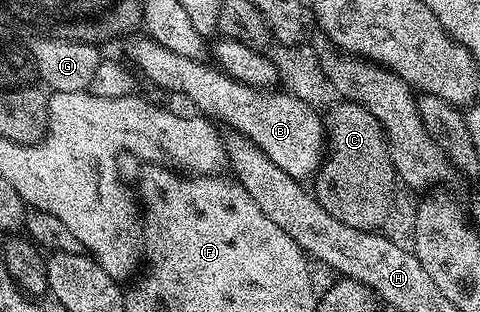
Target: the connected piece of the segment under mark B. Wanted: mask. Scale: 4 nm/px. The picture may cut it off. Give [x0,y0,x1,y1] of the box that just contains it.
[126,34,326,180]

